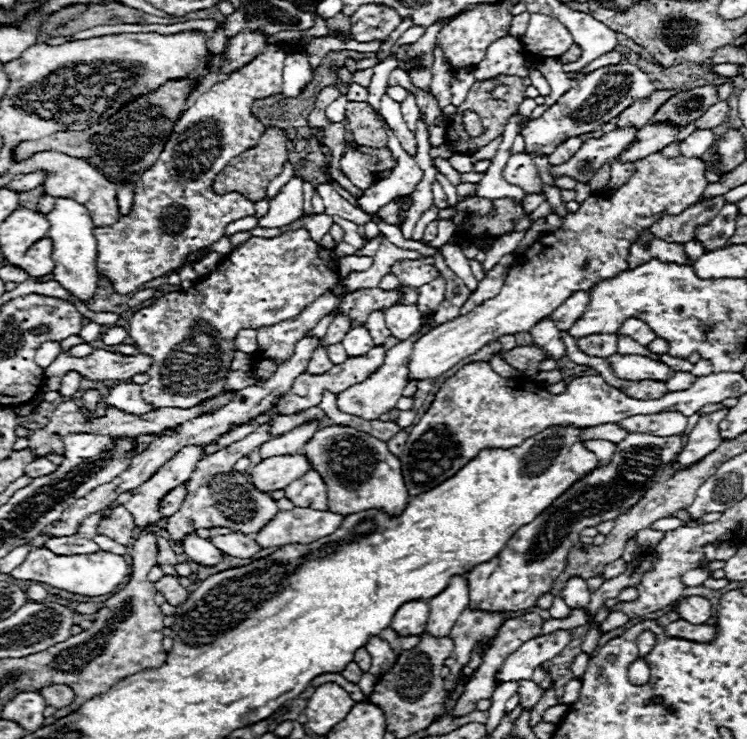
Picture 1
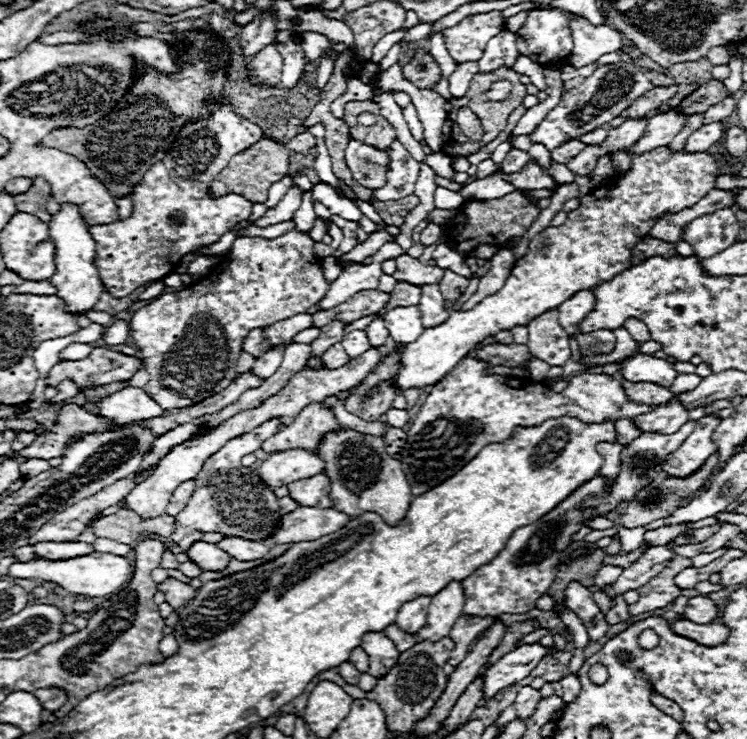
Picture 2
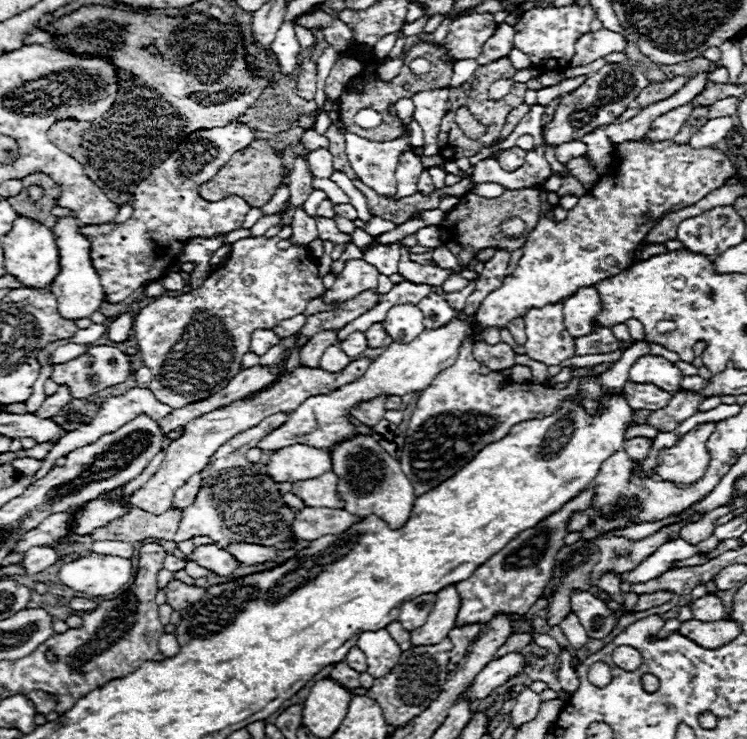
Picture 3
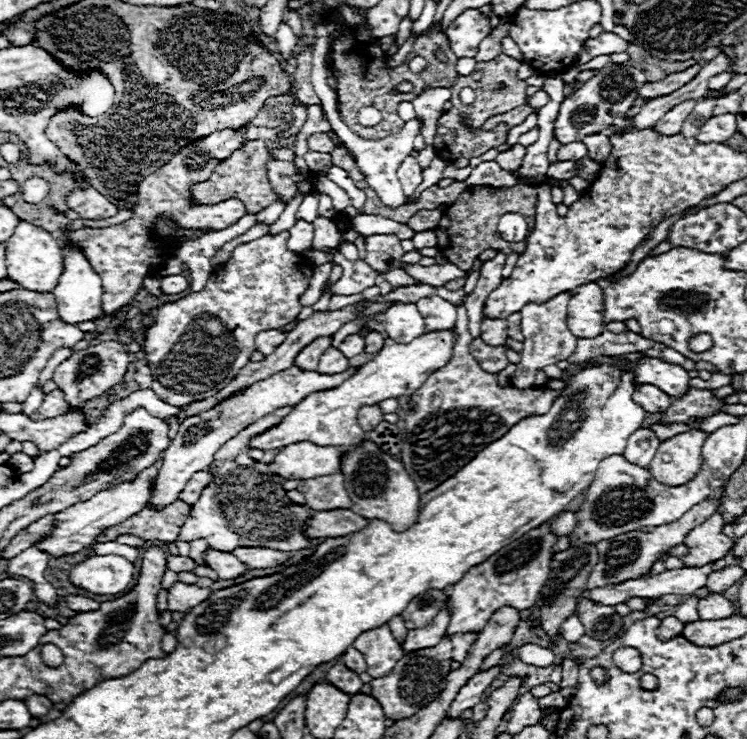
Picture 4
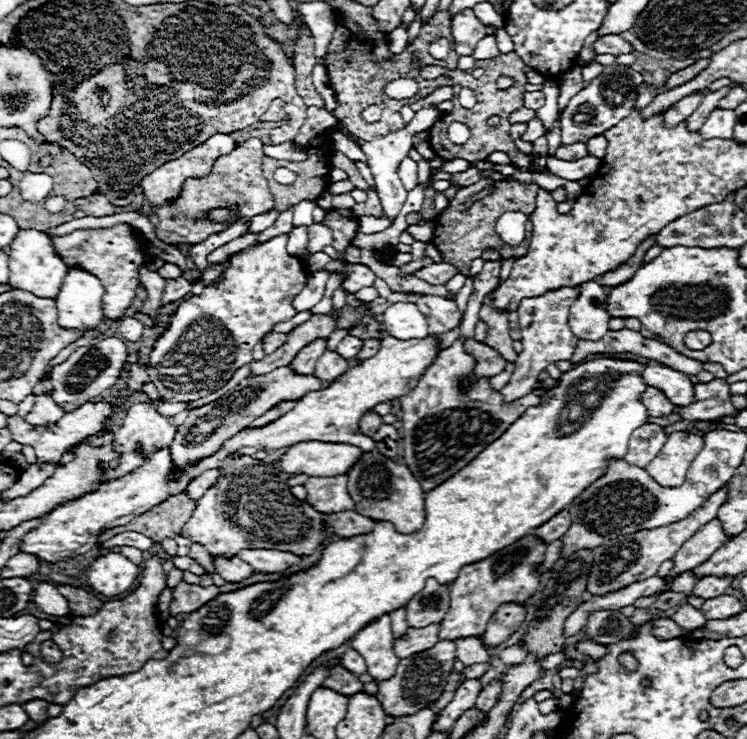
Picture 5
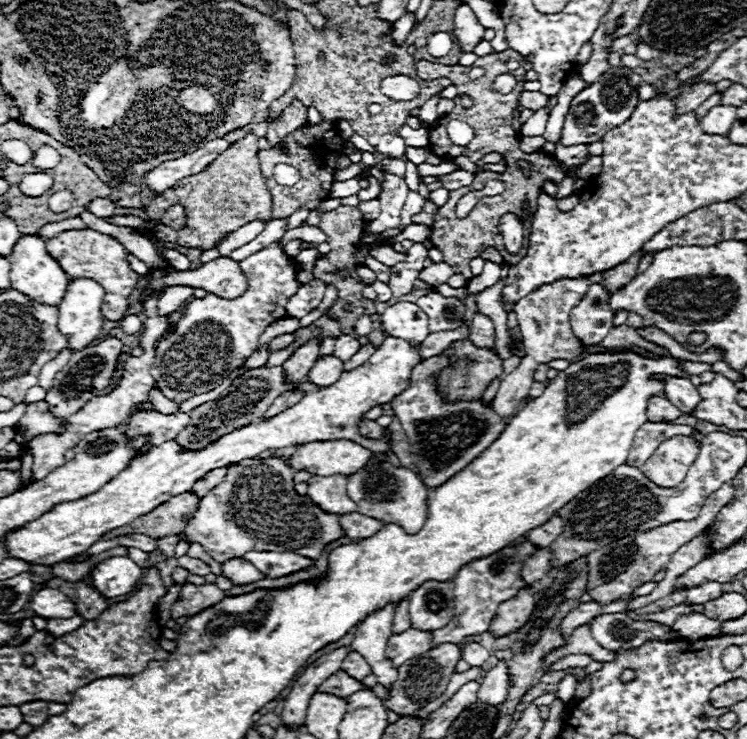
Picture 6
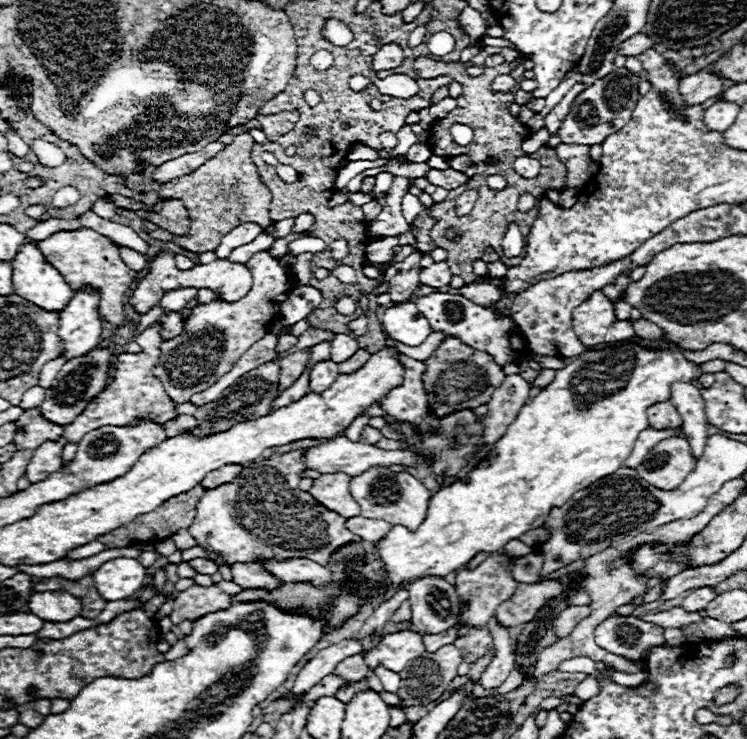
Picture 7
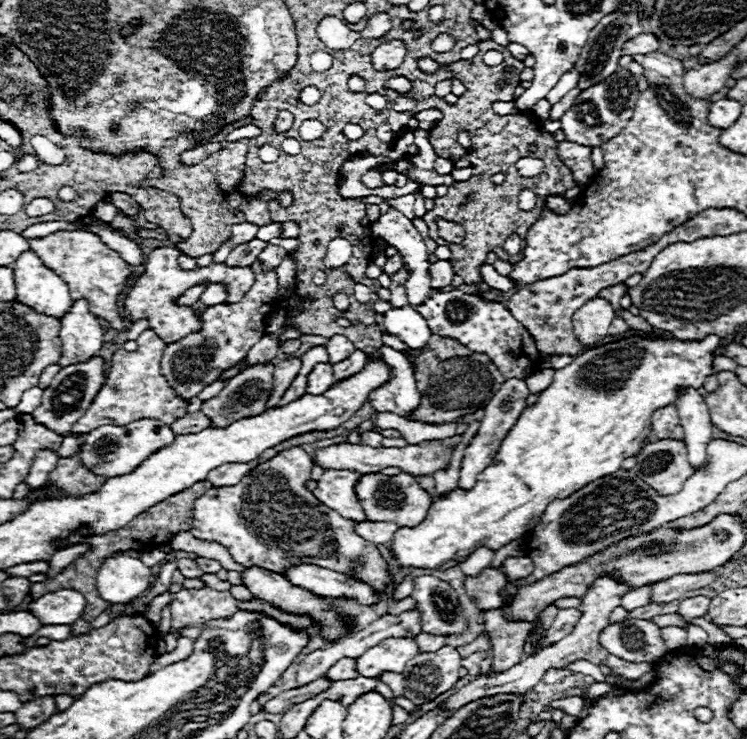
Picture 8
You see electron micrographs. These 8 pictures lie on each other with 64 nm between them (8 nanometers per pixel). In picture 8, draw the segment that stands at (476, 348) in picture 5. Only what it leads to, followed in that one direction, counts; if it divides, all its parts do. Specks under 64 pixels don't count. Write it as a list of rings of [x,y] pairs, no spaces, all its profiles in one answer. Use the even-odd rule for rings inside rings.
[[[434,334],[420,356],[404,356],[412,360],[414,378],[420,392],[420,404],[406,416],[408,420],[418,420],[426,424],[454,422],[458,418],[464,418],[466,414],[484,410],[488,406],[488,400],[504,384],[504,376],[486,354],[472,352],[452,338],[442,338]]]

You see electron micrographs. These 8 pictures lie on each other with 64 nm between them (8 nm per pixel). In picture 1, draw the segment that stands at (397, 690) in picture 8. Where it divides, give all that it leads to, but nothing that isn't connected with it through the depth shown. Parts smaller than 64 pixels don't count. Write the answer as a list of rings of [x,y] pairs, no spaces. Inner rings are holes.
[[[372,636],[372,640],[368,640],[368,644],[364,648],[372,656],[372,666],[368,672],[374,676],[386,674],[398,658],[398,654],[392,650],[392,646],[386,640],[380,640],[378,636]]]

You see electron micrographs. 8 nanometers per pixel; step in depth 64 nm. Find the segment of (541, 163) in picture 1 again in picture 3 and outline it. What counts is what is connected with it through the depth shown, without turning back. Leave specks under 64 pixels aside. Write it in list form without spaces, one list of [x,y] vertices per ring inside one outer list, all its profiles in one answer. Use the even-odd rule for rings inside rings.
[[[532,106],[532,112],[528,112],[524,118],[522,118],[522,122],[512,130],[512,134],[506,138],[506,140],[502,140],[494,150],[492,150],[492,158],[494,158],[494,154],[500,150],[500,148],[504,148],[504,150],[508,150],[508,148],[514,148],[516,146],[516,140],[522,136],[522,134],[532,134],[535,138],[534,147],[537,148],[542,144],[541,137],[541,128],[540,128],[540,118],[542,118],[542,114],[544,114],[544,106]]]

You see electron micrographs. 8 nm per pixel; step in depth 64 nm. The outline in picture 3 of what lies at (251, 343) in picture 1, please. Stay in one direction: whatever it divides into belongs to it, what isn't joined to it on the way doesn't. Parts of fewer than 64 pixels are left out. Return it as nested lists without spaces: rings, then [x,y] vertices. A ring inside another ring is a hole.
[[[256,330],[256,332],[252,334],[250,350],[252,350],[254,354],[262,356],[262,354],[266,354],[272,346],[276,346],[276,344],[280,344],[280,342],[282,342],[282,338],[276,336],[272,330]]]

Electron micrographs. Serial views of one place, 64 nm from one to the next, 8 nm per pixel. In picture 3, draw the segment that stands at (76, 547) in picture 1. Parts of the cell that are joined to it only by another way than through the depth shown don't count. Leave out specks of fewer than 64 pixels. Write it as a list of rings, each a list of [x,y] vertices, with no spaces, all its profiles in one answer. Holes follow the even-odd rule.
[[[32,546],[30,550],[24,552],[22,562],[18,562],[22,568],[26,568],[28,576],[40,574],[46,570],[50,564],[54,564],[58,558],[62,558],[62,552],[52,546]]]

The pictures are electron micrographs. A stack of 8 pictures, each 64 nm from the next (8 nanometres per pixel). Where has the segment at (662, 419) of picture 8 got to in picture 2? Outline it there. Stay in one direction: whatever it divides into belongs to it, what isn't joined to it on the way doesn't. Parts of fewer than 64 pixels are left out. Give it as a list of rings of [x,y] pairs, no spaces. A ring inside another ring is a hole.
[[[624,380],[622,386],[624,386],[624,392],[626,392],[628,400],[632,400],[636,404],[656,404],[656,406],[662,406],[668,400],[672,400],[672,396],[674,396],[668,388],[662,388],[662,386],[650,384],[650,382],[636,384],[636,382]]]

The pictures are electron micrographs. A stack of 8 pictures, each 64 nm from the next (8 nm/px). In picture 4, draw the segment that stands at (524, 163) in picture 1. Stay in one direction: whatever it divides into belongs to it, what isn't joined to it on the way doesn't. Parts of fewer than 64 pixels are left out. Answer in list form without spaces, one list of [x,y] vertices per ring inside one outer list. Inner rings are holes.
[[[515,144],[512,150],[500,152],[495,158],[495,162],[497,162],[504,170],[518,170],[520,168],[520,164],[522,164],[522,158],[524,158],[525,154],[526,146]],[[504,160],[506,160],[510,165],[504,165]],[[518,162],[520,162],[520,164],[518,164]],[[516,164],[518,164],[518,166],[516,166]]]

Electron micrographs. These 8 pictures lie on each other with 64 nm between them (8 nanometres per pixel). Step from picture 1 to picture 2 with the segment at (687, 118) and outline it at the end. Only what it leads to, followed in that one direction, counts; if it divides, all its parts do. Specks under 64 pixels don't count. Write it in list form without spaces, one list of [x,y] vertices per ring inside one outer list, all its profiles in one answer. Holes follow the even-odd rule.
[[[710,80],[704,86],[700,86],[696,92],[692,92],[692,96],[688,96],[678,108],[672,108],[672,110],[680,110],[686,116],[692,116],[698,112],[706,112],[712,104],[724,100],[726,96],[730,96],[730,94],[726,92],[724,84],[718,80]]]

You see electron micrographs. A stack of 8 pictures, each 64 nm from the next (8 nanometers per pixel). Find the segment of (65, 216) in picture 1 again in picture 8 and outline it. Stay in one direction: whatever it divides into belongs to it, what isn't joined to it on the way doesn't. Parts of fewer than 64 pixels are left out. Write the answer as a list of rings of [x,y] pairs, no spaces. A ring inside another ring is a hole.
[[[76,300],[70,312],[60,320],[60,342],[62,342],[62,358],[60,366],[80,364],[80,360],[90,360],[98,356],[104,344],[104,330],[100,326],[98,316],[88,310],[86,300]]]

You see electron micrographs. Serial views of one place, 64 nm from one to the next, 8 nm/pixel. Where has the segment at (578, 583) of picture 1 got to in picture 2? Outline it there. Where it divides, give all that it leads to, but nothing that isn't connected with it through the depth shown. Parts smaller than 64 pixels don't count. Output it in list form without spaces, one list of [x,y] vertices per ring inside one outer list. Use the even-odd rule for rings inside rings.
[[[572,582],[566,588],[566,604],[572,612],[578,614],[578,618],[586,626],[590,640],[598,640],[608,632],[610,624],[606,622],[606,614],[600,612],[600,608],[594,602],[592,592],[588,588],[584,588],[578,582]]]

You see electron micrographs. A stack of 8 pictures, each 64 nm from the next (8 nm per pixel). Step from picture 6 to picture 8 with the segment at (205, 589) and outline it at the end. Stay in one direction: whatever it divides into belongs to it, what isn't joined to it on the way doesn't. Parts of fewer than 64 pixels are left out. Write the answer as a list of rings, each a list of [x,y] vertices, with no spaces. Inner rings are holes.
[[[212,588],[180,590],[170,602],[172,628],[182,630],[194,624],[206,624],[208,620],[228,618],[238,612],[238,602],[230,592],[218,592]]]

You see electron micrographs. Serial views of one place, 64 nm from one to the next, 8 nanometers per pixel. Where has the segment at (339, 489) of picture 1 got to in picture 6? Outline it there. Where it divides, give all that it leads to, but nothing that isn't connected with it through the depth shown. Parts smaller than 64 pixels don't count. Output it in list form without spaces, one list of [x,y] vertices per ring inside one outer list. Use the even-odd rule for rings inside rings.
[[[370,462],[364,470],[348,476],[348,496],[356,500],[358,512],[364,516],[372,516],[382,522],[398,524],[408,534],[420,532],[426,522],[426,500],[428,488],[424,482],[408,468],[394,468],[390,462]]]

